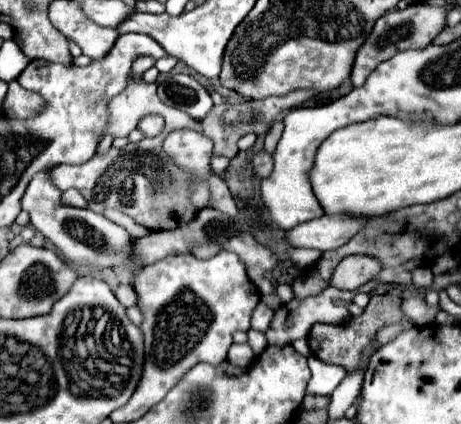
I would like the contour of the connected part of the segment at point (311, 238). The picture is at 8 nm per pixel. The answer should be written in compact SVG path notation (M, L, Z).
M321 216L309 222L303 222L291 230L287 230L285 238L293 248L315 248L315 250L335 250L349 242L371 218L357 218L347 216Z

